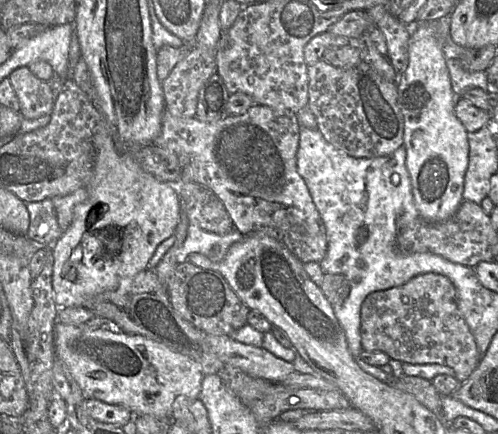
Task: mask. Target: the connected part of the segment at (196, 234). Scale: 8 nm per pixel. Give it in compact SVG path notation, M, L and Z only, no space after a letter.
M189 223L186 239L176 255L177 264L188 261L188 257L192 253L208 256L215 248L219 248L219 255L215 257L215 262L219 262L224 258L230 246L241 240L242 237L236 228L226 234L219 235Z

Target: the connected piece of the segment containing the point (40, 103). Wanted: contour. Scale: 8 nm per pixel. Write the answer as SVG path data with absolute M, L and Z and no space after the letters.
M28 67L16 69L9 79L20 103L23 118L37 119L51 115L56 97L48 82L38 79Z

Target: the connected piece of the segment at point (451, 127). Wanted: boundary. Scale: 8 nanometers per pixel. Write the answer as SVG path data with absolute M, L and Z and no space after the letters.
M415 25L408 55L408 66L397 80L398 105L404 120L406 167L420 217L442 222L450 218L463 201L464 176L469 162L468 132L455 115L458 97L451 86L443 42L432 26Z

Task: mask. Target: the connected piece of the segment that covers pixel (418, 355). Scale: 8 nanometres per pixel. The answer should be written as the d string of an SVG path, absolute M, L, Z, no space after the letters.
M437 273L421 274L403 286L368 295L361 305L361 344L363 350L384 352L402 363L449 366L460 383L469 378L481 359L459 313L454 285Z

